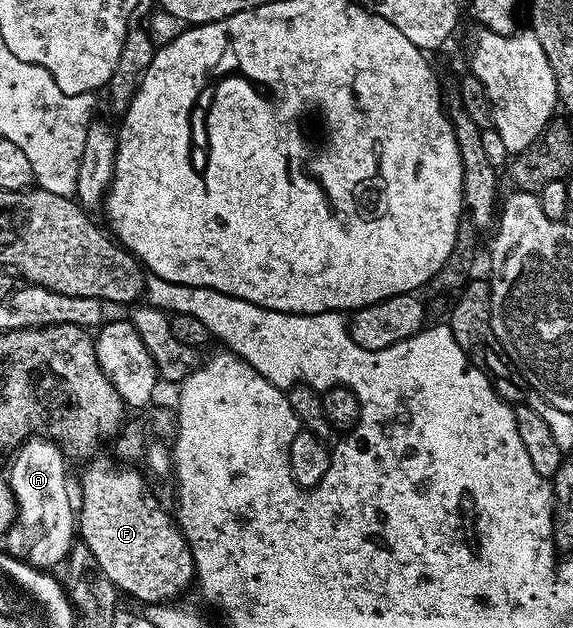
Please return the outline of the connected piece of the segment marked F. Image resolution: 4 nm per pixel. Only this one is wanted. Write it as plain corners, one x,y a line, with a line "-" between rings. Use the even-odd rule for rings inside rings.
92,456
84,464
88,465
84,467
83,478
79,481
83,488
83,502
77,505
77,533
82,544
89,547
95,568
114,583
120,594
128,593
143,601
144,606
174,602
190,585
192,588
195,581
193,555
187,540
183,538
183,530
179,528
176,518
172,514
170,517
159,506
154,491
135,467
124,467
114,456
99,456

